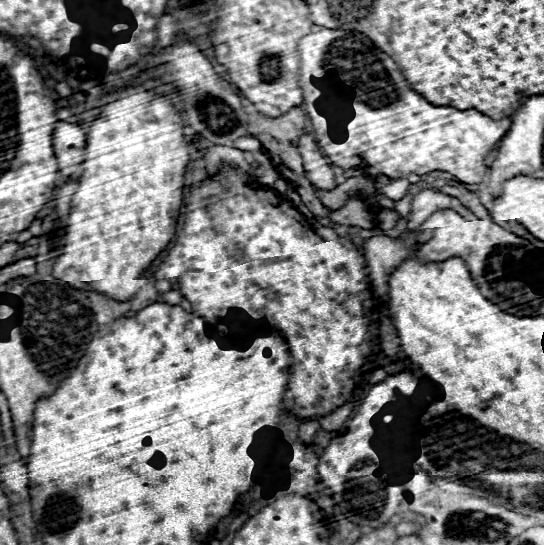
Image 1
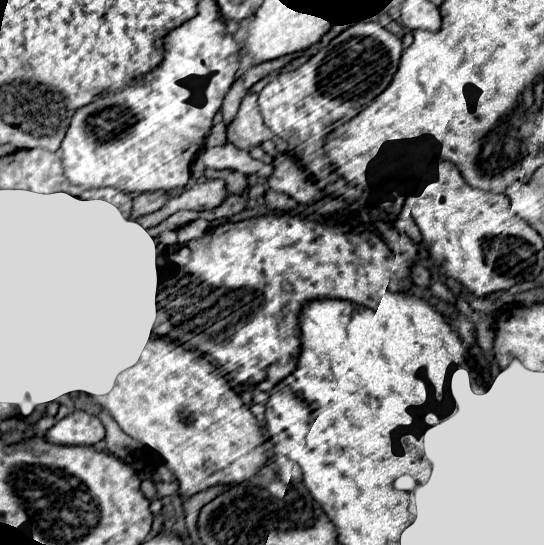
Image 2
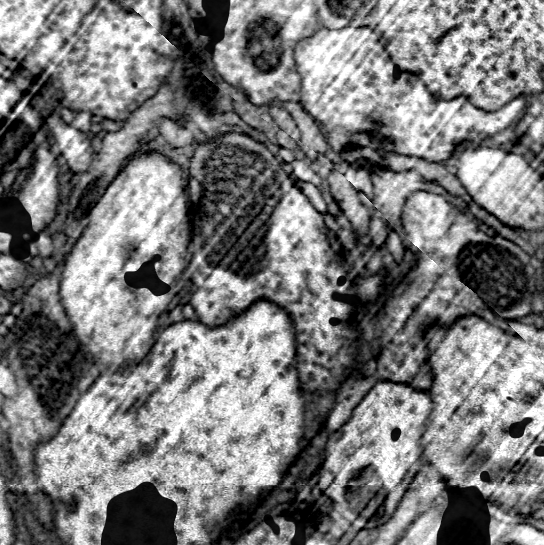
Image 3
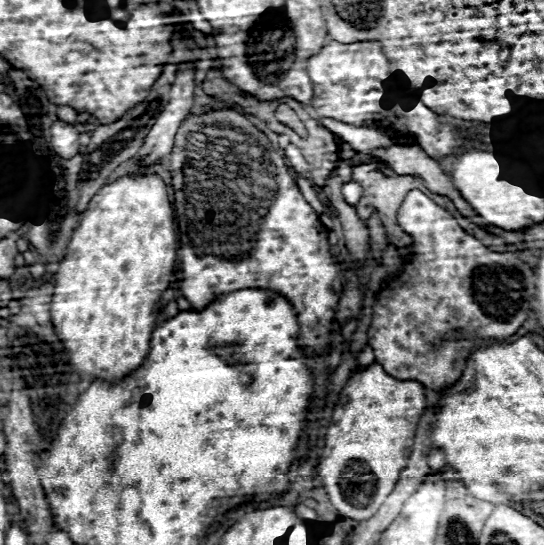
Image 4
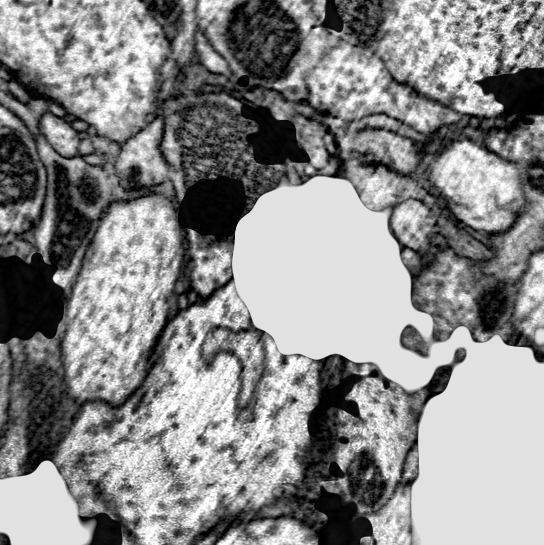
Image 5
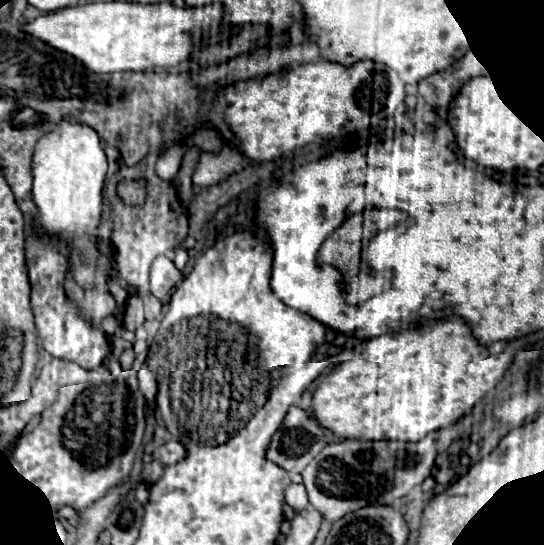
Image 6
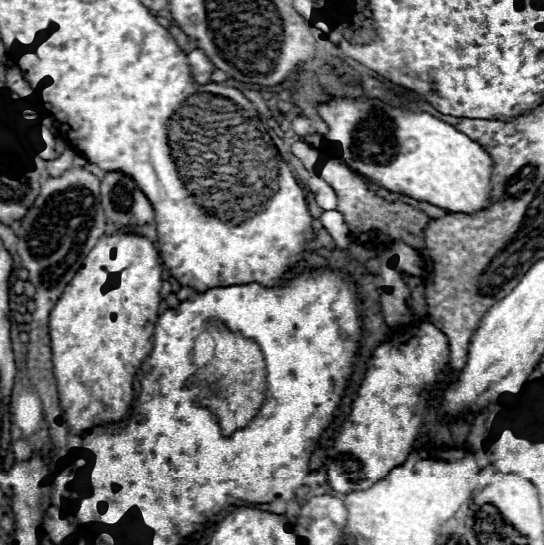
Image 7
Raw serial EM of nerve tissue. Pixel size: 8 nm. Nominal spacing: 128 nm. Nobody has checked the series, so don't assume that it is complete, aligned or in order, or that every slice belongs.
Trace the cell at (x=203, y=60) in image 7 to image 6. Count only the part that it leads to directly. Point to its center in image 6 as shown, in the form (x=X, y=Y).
(x=172, y=451)

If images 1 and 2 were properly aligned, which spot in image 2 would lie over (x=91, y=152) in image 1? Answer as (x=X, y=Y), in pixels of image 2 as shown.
(x=96, y=404)

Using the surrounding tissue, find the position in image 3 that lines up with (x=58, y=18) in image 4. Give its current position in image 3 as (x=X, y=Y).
(x=67, y=26)

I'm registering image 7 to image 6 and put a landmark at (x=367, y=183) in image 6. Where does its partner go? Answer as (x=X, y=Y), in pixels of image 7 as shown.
(x=284, y=414)

